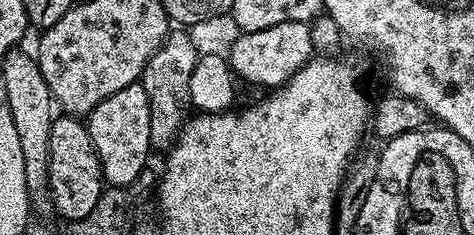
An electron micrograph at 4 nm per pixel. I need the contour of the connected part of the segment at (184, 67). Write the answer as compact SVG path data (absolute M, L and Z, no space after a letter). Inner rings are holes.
M171 32L166 42L152 55L152 59L148 59L140 78L144 91L148 91L148 107L152 115L150 148L154 151L169 150L177 142L178 132L187 124L192 109L188 83L192 81L192 71L198 62L200 49L194 46L193 39L186 33L189 32Z

